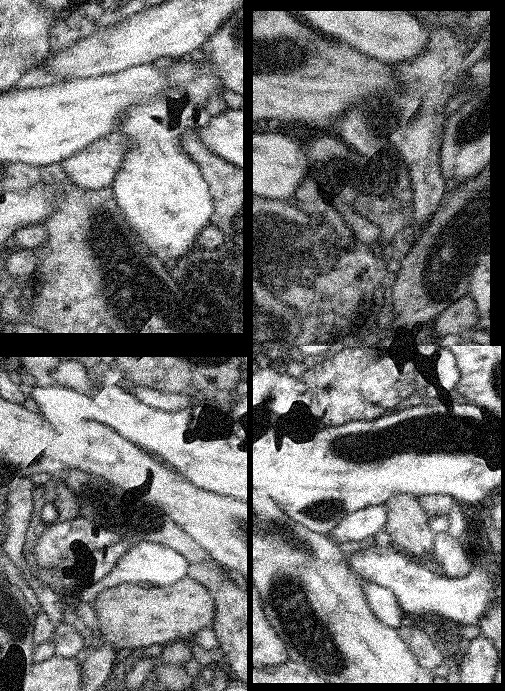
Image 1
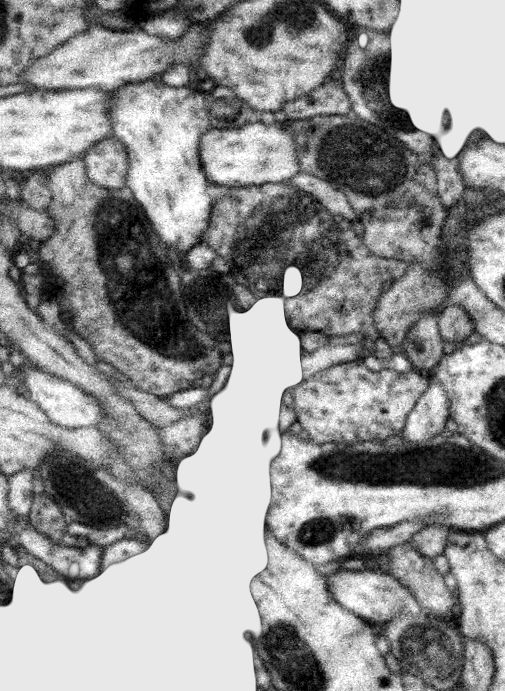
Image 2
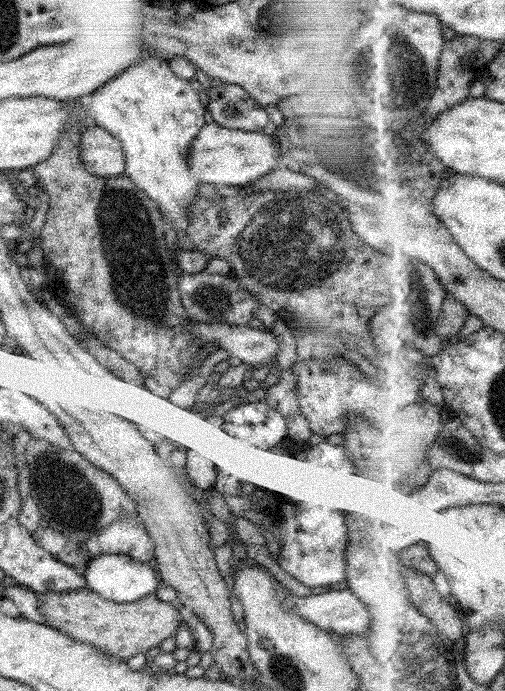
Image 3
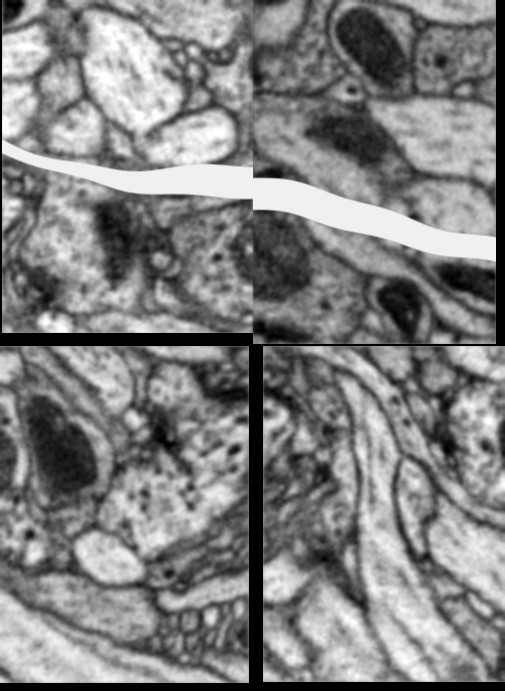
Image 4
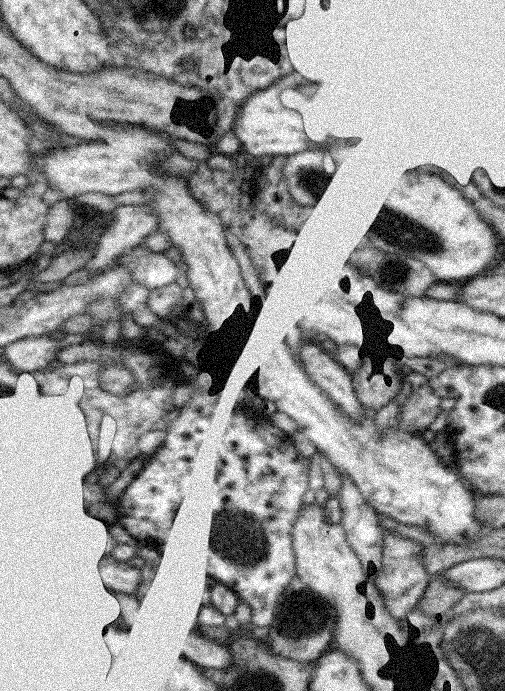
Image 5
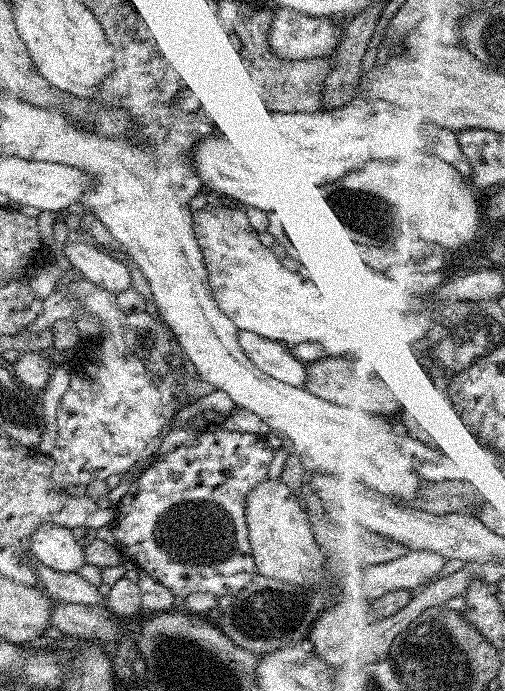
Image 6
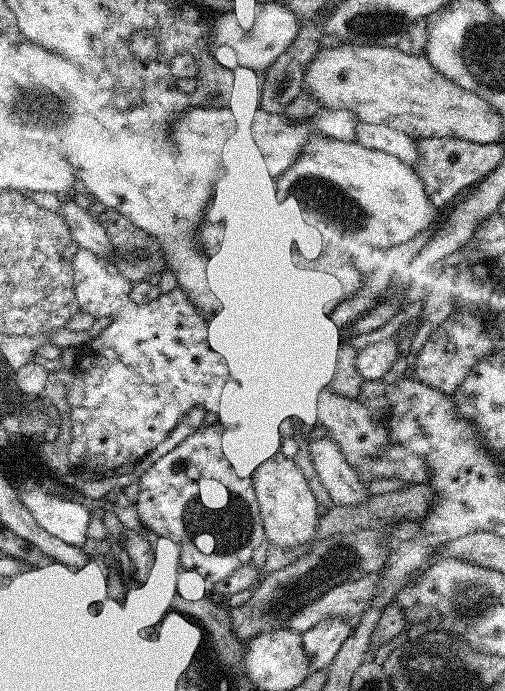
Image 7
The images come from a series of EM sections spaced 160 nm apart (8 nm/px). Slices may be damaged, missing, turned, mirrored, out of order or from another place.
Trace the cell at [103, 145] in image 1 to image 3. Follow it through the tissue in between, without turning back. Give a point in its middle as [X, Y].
[103, 154]

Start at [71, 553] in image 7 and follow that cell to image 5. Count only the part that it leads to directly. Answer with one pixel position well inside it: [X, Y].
[114, 575]

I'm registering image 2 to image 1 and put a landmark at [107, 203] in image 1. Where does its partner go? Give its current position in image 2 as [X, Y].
[128, 208]

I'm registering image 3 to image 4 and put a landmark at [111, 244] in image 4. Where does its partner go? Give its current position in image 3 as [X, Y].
[125, 248]

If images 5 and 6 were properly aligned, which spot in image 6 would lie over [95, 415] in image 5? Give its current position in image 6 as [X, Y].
[104, 424]

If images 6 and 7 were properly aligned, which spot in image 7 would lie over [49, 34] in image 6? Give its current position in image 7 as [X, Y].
[50, 10]

